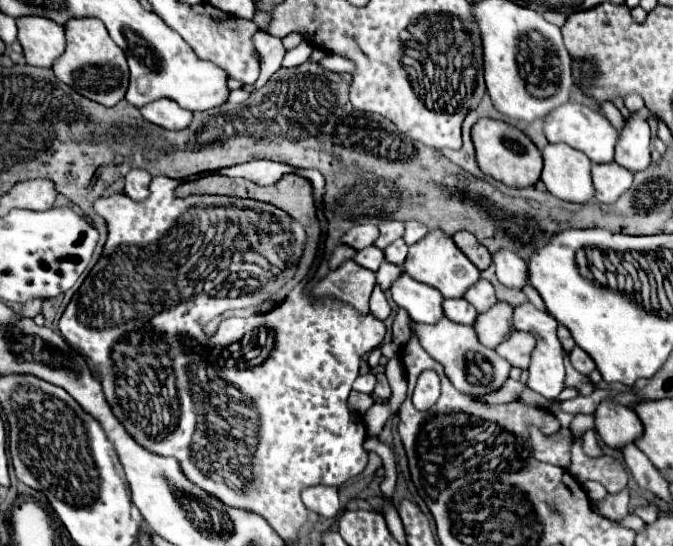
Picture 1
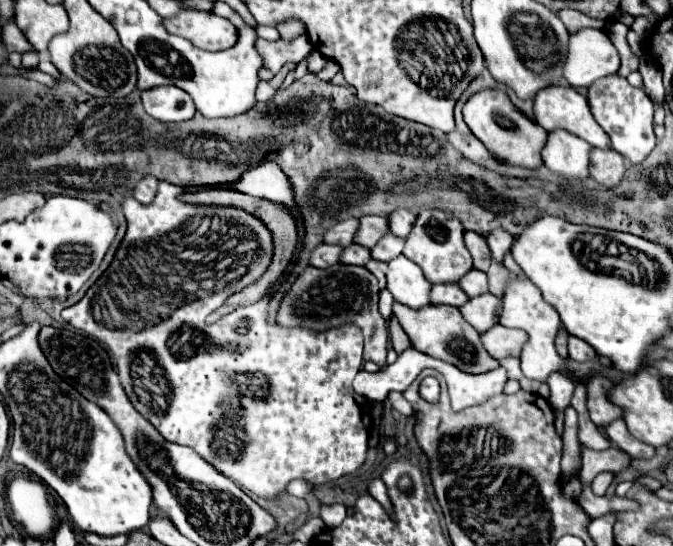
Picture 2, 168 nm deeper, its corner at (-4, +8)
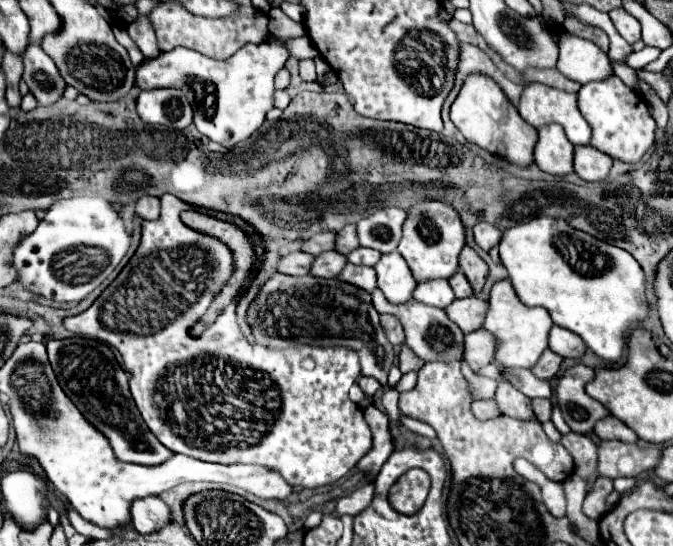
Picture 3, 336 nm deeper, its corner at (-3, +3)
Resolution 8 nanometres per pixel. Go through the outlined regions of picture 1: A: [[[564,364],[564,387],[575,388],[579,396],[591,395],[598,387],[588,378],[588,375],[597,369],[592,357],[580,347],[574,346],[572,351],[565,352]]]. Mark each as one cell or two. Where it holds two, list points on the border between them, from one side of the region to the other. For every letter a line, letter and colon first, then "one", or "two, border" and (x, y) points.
A: two, border (569, 352), (569, 362), (571, 365), (587, 376)

